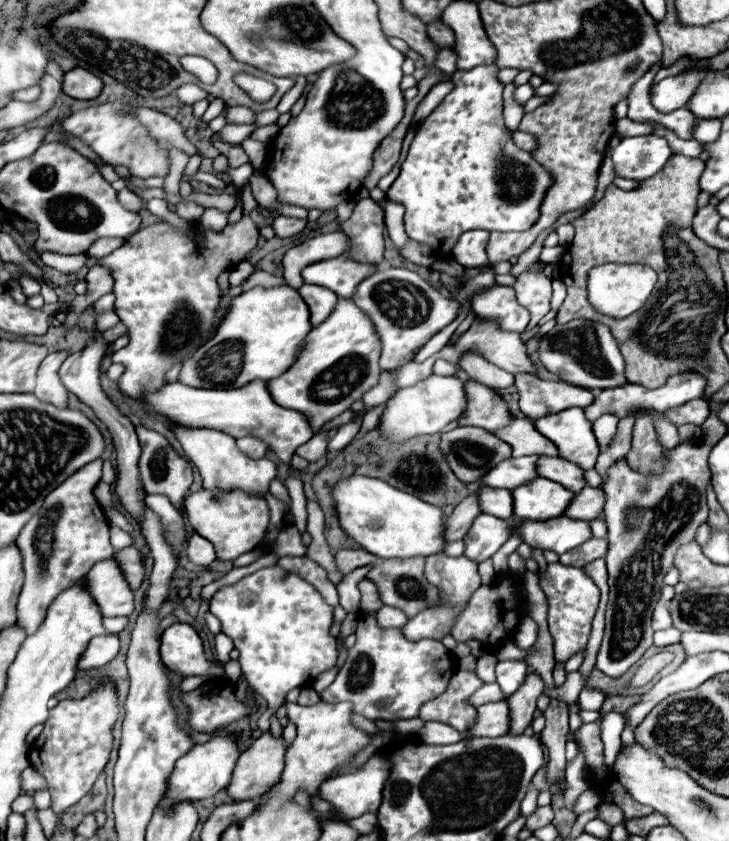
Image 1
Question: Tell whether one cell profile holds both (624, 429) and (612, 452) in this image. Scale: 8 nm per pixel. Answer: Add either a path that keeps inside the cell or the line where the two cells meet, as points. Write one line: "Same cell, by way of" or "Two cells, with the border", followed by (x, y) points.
Same cell, by way of (625, 444)

